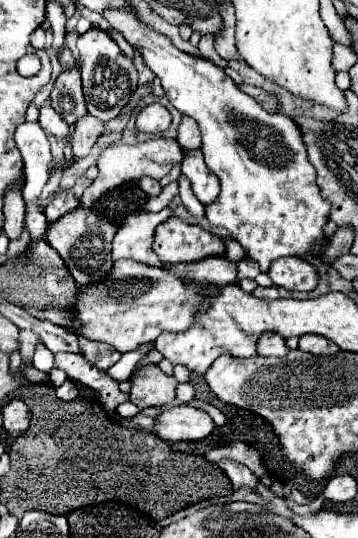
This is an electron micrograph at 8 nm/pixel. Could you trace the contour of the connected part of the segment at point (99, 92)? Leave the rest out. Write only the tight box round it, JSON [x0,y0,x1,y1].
[78,27,138,121]

